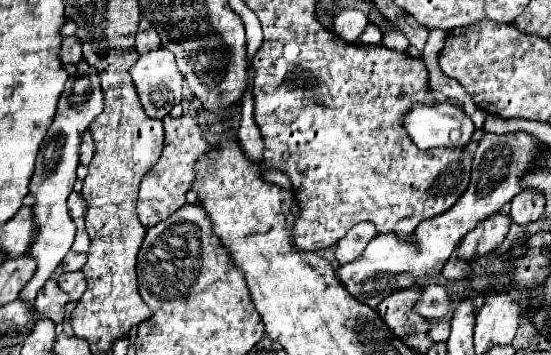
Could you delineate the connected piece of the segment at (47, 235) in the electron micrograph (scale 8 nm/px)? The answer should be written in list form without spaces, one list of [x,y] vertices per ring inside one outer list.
[[[81,59],[77,65],[77,73],[71,75],[65,83],[65,91],[61,93],[55,119],[41,143],[39,155],[37,155],[37,167],[31,183],[31,195],[35,195],[35,219],[39,223],[39,231],[35,237],[33,247],[29,249],[29,255],[37,259],[37,271],[25,291],[19,295],[19,299],[25,299],[33,303],[37,291],[43,287],[43,283],[51,277],[51,273],[57,269],[57,265],[63,261],[67,251],[73,245],[75,239],[75,223],[69,217],[67,209],[67,197],[73,191],[75,183],[75,169],[79,165],[79,141],[81,133],[89,127],[93,117],[97,117],[103,111],[103,91],[99,73],[95,67],[91,67],[85,59]]]

